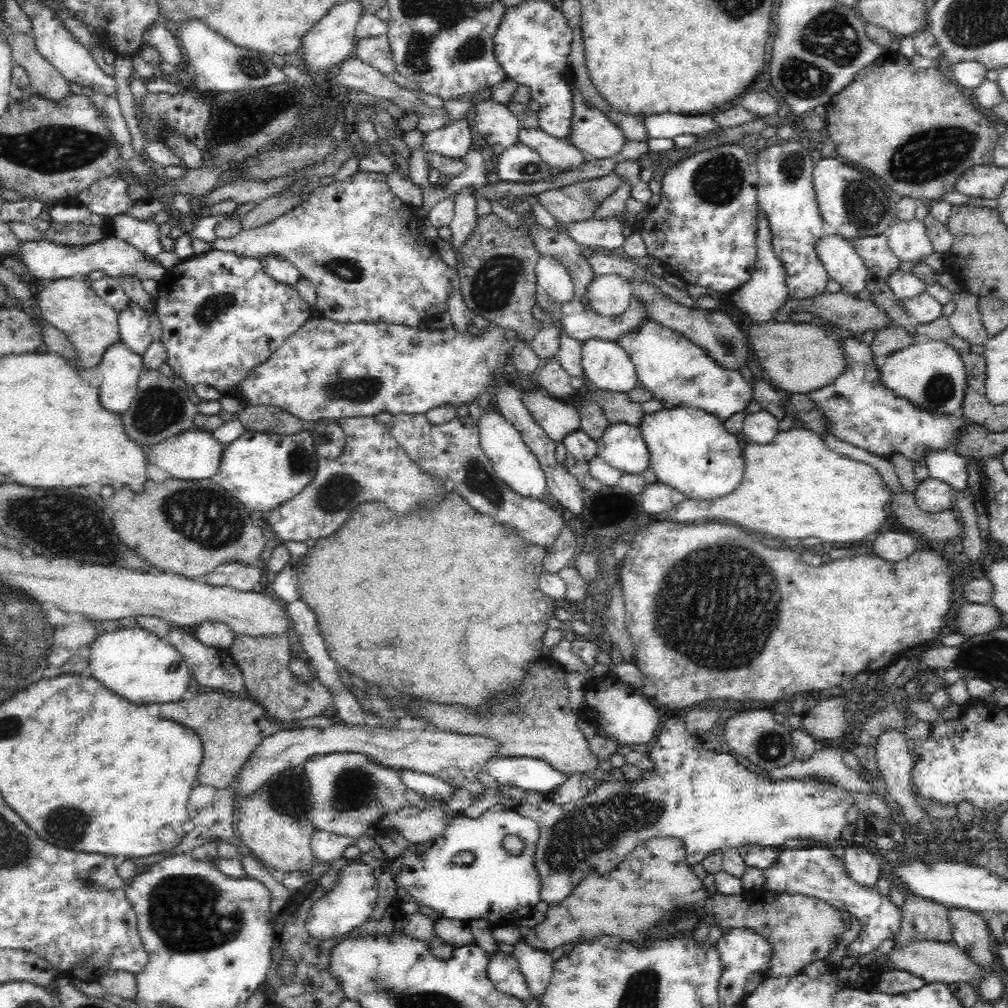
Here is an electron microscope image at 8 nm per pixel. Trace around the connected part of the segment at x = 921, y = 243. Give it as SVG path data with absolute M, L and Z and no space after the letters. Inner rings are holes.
M893 221L886 232L888 248L901 262L923 262L932 252L924 223L911 221Z

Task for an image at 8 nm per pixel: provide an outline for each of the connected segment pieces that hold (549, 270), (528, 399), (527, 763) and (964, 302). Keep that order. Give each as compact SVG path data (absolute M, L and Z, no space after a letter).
M539 257L535 276L538 287L558 304L566 304L574 297L574 282L569 272L554 257Z
M517 385L520 399L534 423L553 443L560 443L570 432L580 428L580 415L572 405L551 398L543 390Z
M533 757L493 758L489 770L499 784L543 793L549 793L562 786L569 778L566 773Z
M968 291L957 294L955 307L950 316L947 317L950 329L971 345L984 344L989 338L984 328L978 307L978 297Z

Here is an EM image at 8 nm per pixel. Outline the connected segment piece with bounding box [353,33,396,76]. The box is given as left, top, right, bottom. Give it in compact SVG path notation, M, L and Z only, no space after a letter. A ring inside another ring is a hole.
M387 34L358 39L355 44L354 55L361 62L370 64L380 73L394 73L393 54L387 42Z

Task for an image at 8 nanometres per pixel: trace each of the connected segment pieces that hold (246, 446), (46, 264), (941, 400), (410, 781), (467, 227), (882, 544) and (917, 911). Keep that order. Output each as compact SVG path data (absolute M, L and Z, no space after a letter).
M244 431L236 440L233 440L229 445L227 445L222 453L221 463L219 466L219 475L217 477L218 483L234 498L238 498L240 500L239 504L246 511L259 511L263 514L267 514L272 510L275 510L278 506L282 505L284 502L288 500L292 500L294 496L298 495L306 485L311 483L311 480L314 478L317 462L319 461L319 456L317 455L317 450L315 447L315 442L313 436L311 435L311 431L298 431L294 432L294 434L276 434L269 432L254 432L254 431Z
M106 237L94 244L74 245L71 247L57 245L47 239L37 242L25 242L20 246L18 255L14 255L22 260L28 267L28 277L32 280L41 280L52 282L64 278L77 278L87 275L94 270L101 270L105 274L105 281L121 283L122 280L154 280L160 282L166 274L167 269L163 265L153 260L153 257L146 256L143 252L133 246L128 245L126 241Z
M917 341L906 348L900 348L881 359L879 370L881 372L881 383L894 393L895 397L905 397L918 408L927 409L931 413L959 414L962 399L965 398L966 373L965 364L962 363L959 352L953 345L943 341Z
M401 769L400 774L404 784L410 790L418 792L425 798L429 798L429 800L435 798L440 802L450 802L450 796L452 796L455 786L418 771Z
M470 189L462 190L456 197L455 213L452 222L449 224L451 230L449 244L452 245L452 250L456 254L458 254L458 250L462 248L467 237L475 229L475 224L479 217L475 211L476 199Z
M887 531L873 538L874 542L870 544L874 544L875 556L891 563L904 560L907 556L917 552L920 546L908 533Z
M917 894L905 895L901 906L901 927L894 948L898 948L898 944L910 944L910 940L953 940L949 911L949 907L922 899Z

